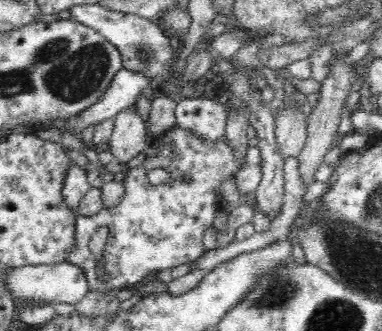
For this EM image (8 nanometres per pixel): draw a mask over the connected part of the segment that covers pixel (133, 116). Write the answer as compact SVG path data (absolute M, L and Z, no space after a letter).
M128 108L115 115L115 125L108 140L108 150L113 154L113 160L119 164L131 162L135 156L147 149L145 122L137 113L137 109Z

